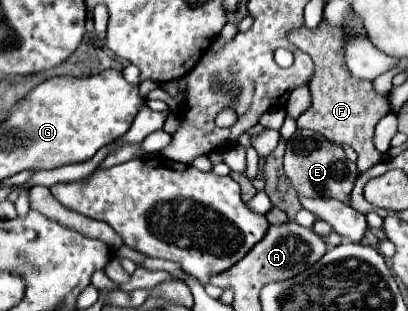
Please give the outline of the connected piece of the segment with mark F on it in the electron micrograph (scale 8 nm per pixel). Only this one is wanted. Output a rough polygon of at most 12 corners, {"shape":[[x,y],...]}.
{"shape":[[322,18],[288,38],[316,74],[308,128],[358,154],[358,172],[382,160],[374,126],[388,96],[344,62],[346,26]]}

